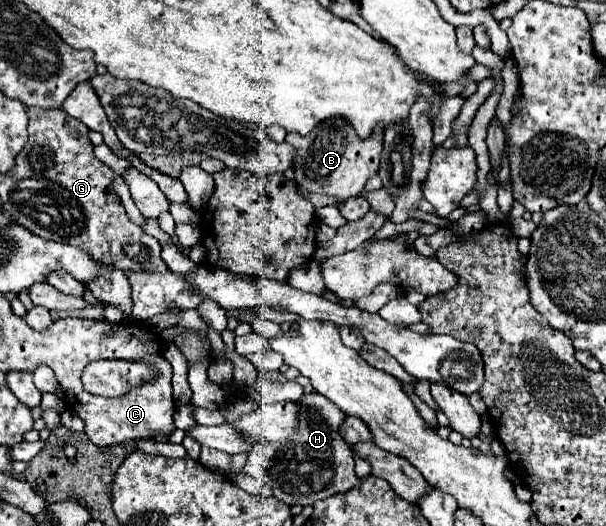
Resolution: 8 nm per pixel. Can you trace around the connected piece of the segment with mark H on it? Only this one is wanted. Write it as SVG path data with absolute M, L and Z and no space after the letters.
M315 391L303 393L297 405L299 405L297 431L285 441L255 445L249 451L249 459L243 467L247 475L269 485L273 497L287 503L289 507L295 503L303 507L313 505L319 499L345 493L359 481L353 471L355 461L351 459L351 449L339 435L339 427L341 421L345 419L345 413L333 401Z

